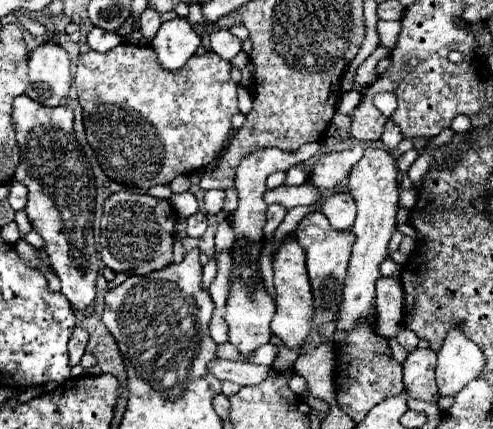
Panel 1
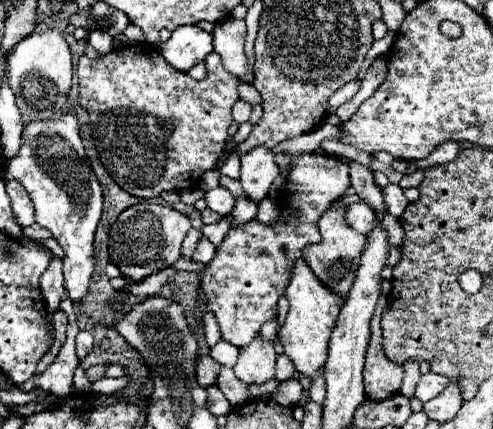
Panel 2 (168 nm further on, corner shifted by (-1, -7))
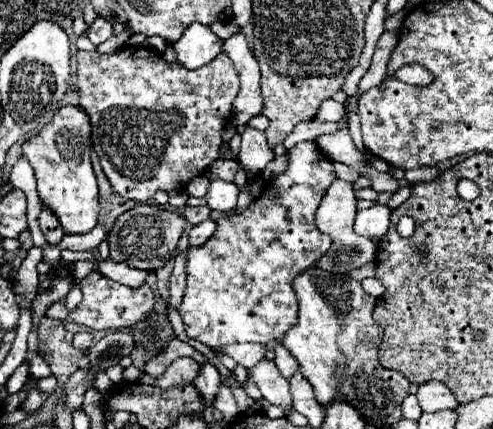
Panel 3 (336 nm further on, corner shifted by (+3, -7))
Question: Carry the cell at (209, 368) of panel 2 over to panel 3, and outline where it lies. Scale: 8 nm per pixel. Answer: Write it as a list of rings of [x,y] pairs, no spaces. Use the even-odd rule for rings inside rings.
[[[179,357],[177,361],[173,361],[163,375],[159,375],[157,379],[149,379],[147,383],[157,385],[161,389],[169,389],[173,385],[179,383],[191,383],[199,373],[199,363],[191,357]]]

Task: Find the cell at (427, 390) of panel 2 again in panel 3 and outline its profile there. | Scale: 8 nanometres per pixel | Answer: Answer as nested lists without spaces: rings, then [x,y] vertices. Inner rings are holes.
[[[431,381],[419,387],[417,399],[423,411],[433,413],[433,411],[443,411],[443,409],[457,409],[459,403],[453,397],[453,393],[439,381]]]

